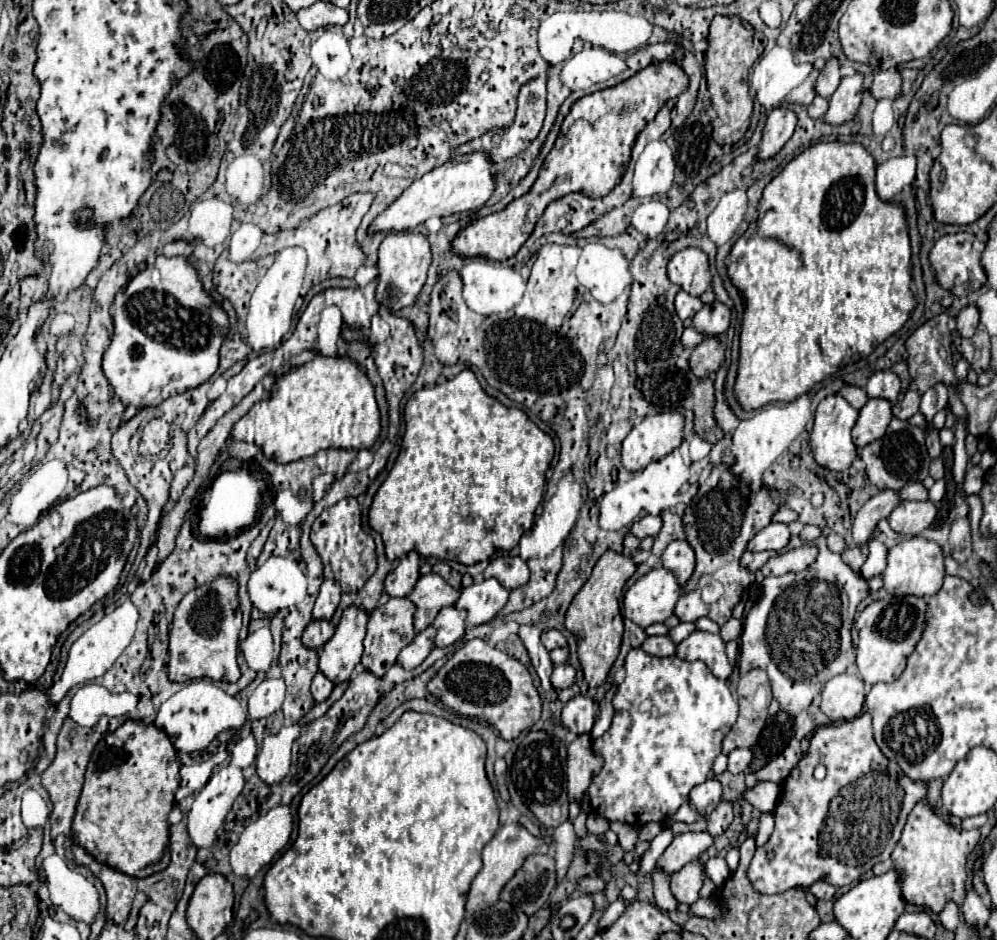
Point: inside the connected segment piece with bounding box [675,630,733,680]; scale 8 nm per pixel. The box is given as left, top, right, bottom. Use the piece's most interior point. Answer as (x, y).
(709, 648)

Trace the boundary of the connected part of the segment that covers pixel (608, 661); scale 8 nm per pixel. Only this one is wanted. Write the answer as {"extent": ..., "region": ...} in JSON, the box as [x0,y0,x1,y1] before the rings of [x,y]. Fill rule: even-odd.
{"extent":[565,550,637,688],"region":[[[611,550],[605,552],[597,560],[591,576],[587,578],[583,588],[577,592],[577,596],[573,598],[567,610],[565,628],[573,632],[577,640],[577,656],[581,662],[583,678],[589,684],[589,688],[597,688],[607,680],[607,674],[619,654],[621,636],[623,636],[623,616],[619,608],[619,596],[625,582],[633,576],[635,568],[637,566],[633,564],[631,558],[625,558],[623,554],[611,552]]]}

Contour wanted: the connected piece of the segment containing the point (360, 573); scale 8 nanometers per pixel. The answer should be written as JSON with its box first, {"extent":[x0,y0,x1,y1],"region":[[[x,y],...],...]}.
{"extent":[311,498,377,592],"region":[[[343,498],[335,506],[325,508],[311,528],[311,540],[323,560],[325,578],[337,580],[343,592],[357,592],[377,568],[375,542],[361,528],[361,510],[355,498]]]}

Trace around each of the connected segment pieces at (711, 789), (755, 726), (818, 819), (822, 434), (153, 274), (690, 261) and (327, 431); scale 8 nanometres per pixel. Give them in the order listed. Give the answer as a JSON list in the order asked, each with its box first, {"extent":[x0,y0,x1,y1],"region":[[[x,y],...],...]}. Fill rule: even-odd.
[{"extent":[689,778,723,816],"region":[[[709,778],[709,780],[705,780],[703,784],[697,784],[697,786],[691,790],[691,796],[689,796],[689,798],[691,798],[691,804],[693,804],[703,816],[707,816],[707,814],[711,814],[713,808],[719,804],[721,792],[723,792],[721,782],[719,782],[717,778]]]},{"extent":[723,668,771,754],"region":[[[759,668],[749,670],[741,676],[737,684],[739,696],[739,718],[723,738],[723,754],[729,754],[735,748],[751,748],[767,720],[767,708],[771,702],[771,686],[767,674]]]},{"extent":[747,712,927,894],"region":[[[863,712],[861,716],[829,726],[821,726],[813,732],[809,750],[801,756],[797,766],[781,782],[781,796],[773,810],[775,830],[765,846],[759,846],[751,858],[747,876],[751,886],[761,894],[779,894],[789,888],[801,886],[809,888],[813,882],[829,882],[835,888],[849,886],[863,872],[871,870],[879,860],[887,860],[901,838],[901,830],[907,822],[913,806],[927,796],[927,782],[911,780],[909,776],[899,774],[899,764],[887,760],[879,746],[873,740],[871,714]],[[817,764],[827,768],[823,780],[815,780],[813,770]],[[767,850],[775,852],[773,860],[767,860]]]},{"extent":[809,394,857,472],"region":[[[831,394],[819,402],[819,406],[815,410],[815,424],[813,424],[809,444],[811,444],[815,460],[823,468],[833,470],[833,472],[841,472],[851,466],[851,462],[857,456],[855,444],[851,440],[851,428],[855,426],[855,422],[857,422],[857,410],[841,394]]]},{"extent":[103,256,229,406],"region":[[[157,256],[153,266],[147,266],[115,294],[111,312],[113,338],[103,354],[103,374],[125,406],[157,406],[173,394],[197,388],[215,374],[219,366],[219,348],[229,332],[229,320],[223,308],[203,290],[195,268],[185,258]]]},{"extent":[667,248,711,296],"region":[[[685,248],[677,252],[667,264],[667,276],[673,284],[691,296],[701,296],[711,288],[707,256],[699,248]]]},{"extent":[231,354,381,464],"region":[[[317,354],[311,362],[283,374],[271,398],[257,402],[231,431],[235,440],[257,444],[277,464],[295,462],[323,448],[371,448],[381,432],[373,386],[347,358]]]}]

